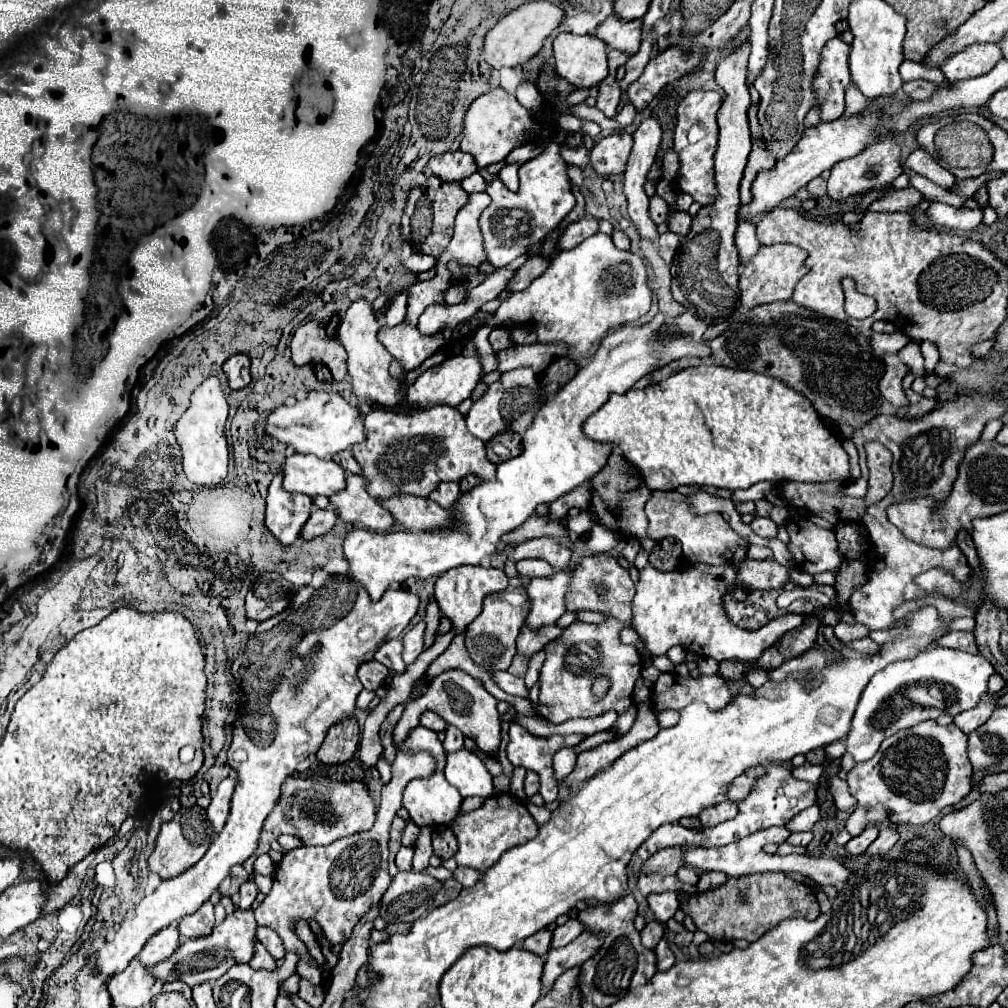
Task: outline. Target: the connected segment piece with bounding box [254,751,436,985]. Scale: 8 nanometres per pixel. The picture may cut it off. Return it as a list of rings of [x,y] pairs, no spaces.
[[[420,751],[416,755],[398,753],[392,763],[392,779],[388,785],[382,787],[382,801],[372,829],[342,837],[326,847],[296,847],[284,853],[282,861],[276,863],[276,871],[272,875],[272,891],[268,893],[264,903],[254,911],[254,915],[258,925],[272,927],[280,935],[288,953],[296,953],[300,957],[296,965],[296,973],[300,977],[306,977],[310,979],[310,983],[318,985],[322,973],[302,939],[296,935],[298,921],[314,919],[322,927],[330,943],[344,943],[350,937],[354,925],[380,901],[386,887],[390,885],[388,839],[392,819],[402,807],[402,793],[408,781],[412,781],[414,777],[432,775],[434,765],[436,763],[432,755],[428,755],[426,751]]]

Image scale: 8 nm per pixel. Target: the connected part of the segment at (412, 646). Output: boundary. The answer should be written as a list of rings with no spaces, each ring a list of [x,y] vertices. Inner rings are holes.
[[[420,621],[418,625],[414,625],[406,635],[404,635],[404,651],[402,651],[402,659],[406,665],[410,665],[420,653],[422,653],[422,635],[426,629],[426,621]]]

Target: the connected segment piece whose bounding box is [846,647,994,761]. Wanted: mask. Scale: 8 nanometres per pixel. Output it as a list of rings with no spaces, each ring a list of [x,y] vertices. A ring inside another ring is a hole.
[[[930,647],[922,653],[918,653],[914,659],[904,659],[904,661],[894,661],[890,665],[886,665],[882,671],[878,671],[870,683],[866,685],[862,697],[860,697],[860,703],[858,703],[858,709],[854,713],[854,719],[852,719],[852,727],[850,727],[850,733],[846,737],[846,749],[848,753],[852,753],[852,757],[856,761],[868,761],[876,755],[876,751],[880,749],[882,741],[890,735],[894,735],[896,731],[900,729],[908,729],[908,727],[914,727],[922,721],[928,721],[928,719],[936,719],[940,715],[958,715],[966,709],[972,709],[980,695],[986,691],[986,681],[988,677],[994,673],[994,667],[992,663],[982,657],[982,655],[972,655],[972,653],[966,653],[966,651],[958,651],[958,649],[946,649],[946,647]],[[914,683],[948,683],[954,687],[956,691],[956,701],[946,707],[946,709],[922,709],[922,707],[912,707],[908,711],[902,711],[900,717],[894,721],[894,723],[886,723],[886,721],[880,721],[878,719],[878,711],[884,711],[886,709],[886,703],[892,699],[894,693],[902,691],[902,687],[908,687],[908,685],[914,685]]]

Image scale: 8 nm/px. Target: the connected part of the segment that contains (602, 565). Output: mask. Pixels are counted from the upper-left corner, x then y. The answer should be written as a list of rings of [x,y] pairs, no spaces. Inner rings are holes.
[[[592,555],[586,557],[576,569],[574,569],[574,587],[570,589],[570,603],[568,611],[578,611],[578,607],[586,607],[588,611],[598,611],[616,617],[626,627],[632,627],[632,597],[636,589],[630,579],[630,573],[610,555]],[[600,587],[606,587],[606,593],[598,593]]]

